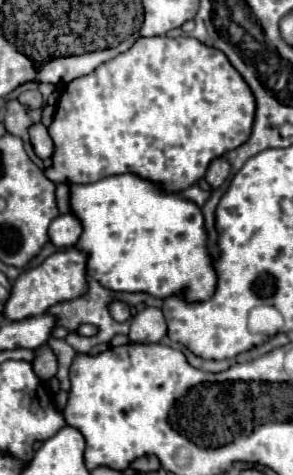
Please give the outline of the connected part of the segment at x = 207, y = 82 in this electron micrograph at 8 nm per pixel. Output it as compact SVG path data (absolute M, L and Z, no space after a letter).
M190 36L140 38L130 50L100 64L88 76L66 84L48 128L54 142L52 162L54 168L66 174L70 184L88 184L116 174L136 174L142 180L158 184L164 192L180 194L206 174L212 158L224 156L248 140L254 108L248 84L220 50Z

